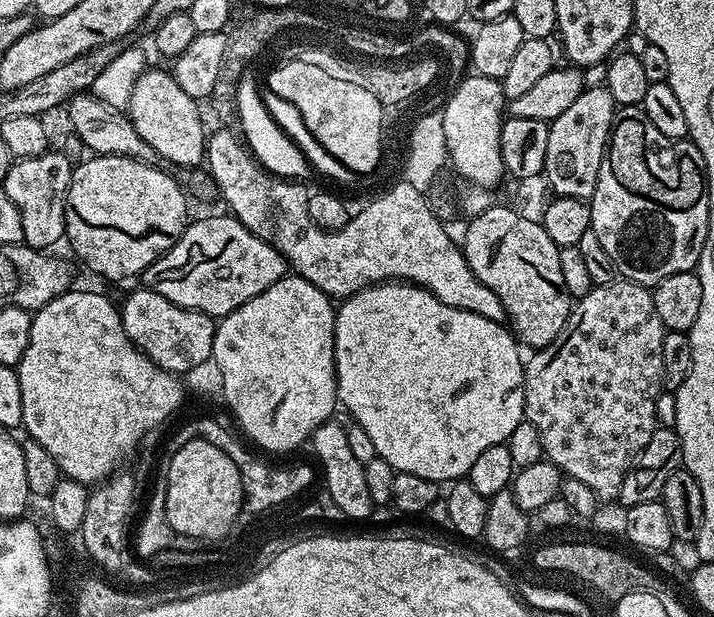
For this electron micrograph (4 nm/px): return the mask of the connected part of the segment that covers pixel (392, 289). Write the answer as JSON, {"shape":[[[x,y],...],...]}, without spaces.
{"shape":[[[381,282],[378,284],[369,284],[363,288],[361,292],[356,292],[353,296],[341,299],[336,308],[336,325],[334,326],[334,362],[336,363],[336,399],[345,408],[350,415],[353,416],[355,427],[366,430],[366,434],[370,437],[370,442],[374,442],[374,450],[378,456],[386,458],[386,462],[390,462],[390,466],[397,472],[405,472],[406,474],[416,474],[419,478],[435,480],[437,482],[455,482],[461,478],[467,477],[470,466],[474,466],[474,462],[486,450],[490,450],[490,446],[498,446],[507,442],[510,434],[514,434],[514,426],[522,423],[524,418],[524,366],[525,361],[520,360],[521,345],[518,343],[517,337],[504,324],[494,322],[490,318],[482,318],[482,314],[474,314],[467,312],[461,308],[454,306],[446,306],[446,302],[438,302],[438,298],[434,298],[434,294],[430,294],[424,288],[418,287],[416,284],[407,282]]]}

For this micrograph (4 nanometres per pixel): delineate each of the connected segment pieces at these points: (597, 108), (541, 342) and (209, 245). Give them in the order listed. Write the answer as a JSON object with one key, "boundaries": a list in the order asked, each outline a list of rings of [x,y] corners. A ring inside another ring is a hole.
{"boundaries":[[[[607,87],[585,88],[582,94],[556,120],[549,123],[550,142],[546,145],[546,162],[544,163],[543,179],[548,180],[551,190],[557,196],[578,198],[591,201],[594,190],[598,186],[598,174],[604,161],[604,149],[608,147],[608,138],[612,131],[612,120],[616,117],[618,106]]],[[[493,206],[467,221],[462,247],[464,257],[482,286],[490,286],[504,307],[511,331],[521,345],[535,350],[552,344],[572,313],[573,297],[562,282],[560,249],[550,242],[539,219],[523,216],[512,208]]],[[[223,215],[204,216],[201,220],[193,219],[178,238],[178,242],[174,242],[170,250],[163,252],[145,272],[140,273],[139,283],[145,288],[152,288],[158,294],[162,294],[162,298],[178,306],[198,310],[213,318],[229,316],[234,310],[238,310],[238,306],[250,302],[250,298],[274,286],[274,282],[281,280],[289,271],[288,262],[283,254],[274,250],[274,246],[270,246],[250,230],[246,230],[246,226],[242,226],[242,222],[235,216]]]]}

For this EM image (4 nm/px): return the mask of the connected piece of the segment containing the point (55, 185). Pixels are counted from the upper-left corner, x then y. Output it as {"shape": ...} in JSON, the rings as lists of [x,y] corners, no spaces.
{"shape":[[[49,150],[40,156],[17,159],[2,182],[10,202],[18,206],[18,214],[22,218],[23,243],[29,248],[52,250],[59,240],[65,239],[64,203],[72,181],[74,164],[73,161],[68,161],[64,154],[60,150]]]}

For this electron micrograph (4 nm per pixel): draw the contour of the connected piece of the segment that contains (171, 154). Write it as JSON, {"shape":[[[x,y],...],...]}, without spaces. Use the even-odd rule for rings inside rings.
{"shape":[[[149,67],[136,80],[126,111],[134,130],[138,130],[138,134],[142,134],[142,138],[154,149],[161,161],[169,160],[170,163],[184,168],[183,170],[192,170],[203,165],[206,160],[206,131],[198,116],[196,106],[197,101],[192,100],[190,94],[186,94],[186,90],[182,90],[182,86],[178,86],[171,71],[159,72],[158,69]]]}

